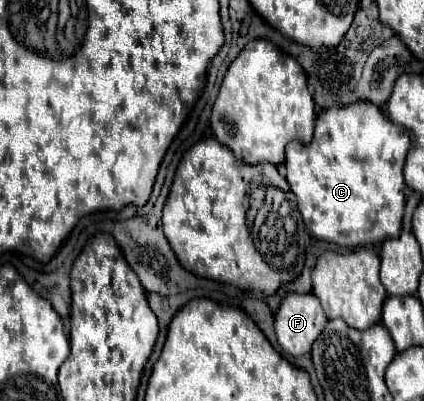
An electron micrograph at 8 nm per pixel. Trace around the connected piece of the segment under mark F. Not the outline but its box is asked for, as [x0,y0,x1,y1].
[275,292,327,356]

